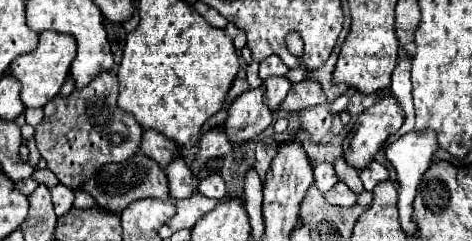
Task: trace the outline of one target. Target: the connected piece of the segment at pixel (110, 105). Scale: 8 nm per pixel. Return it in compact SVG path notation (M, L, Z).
M103 73L95 77L81 91L75 89L69 97L55 97L45 105L45 117L35 127L35 141L47 167L57 179L77 191L91 173L107 163L123 163L139 149L143 129L133 115L123 113L117 107L119 83L115 73Z

